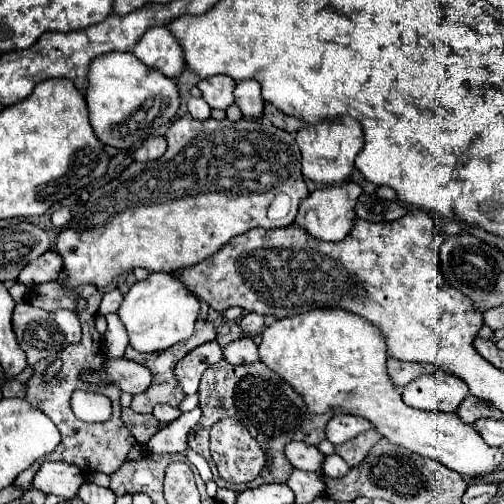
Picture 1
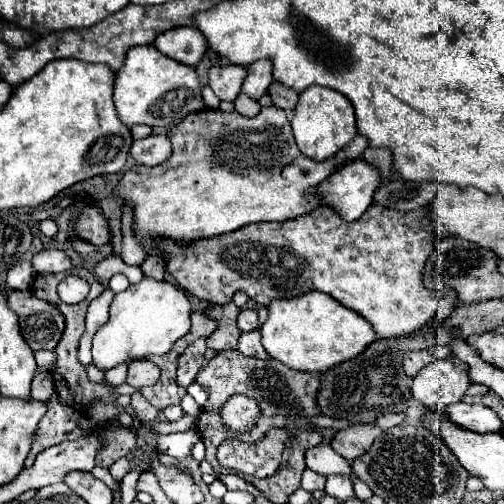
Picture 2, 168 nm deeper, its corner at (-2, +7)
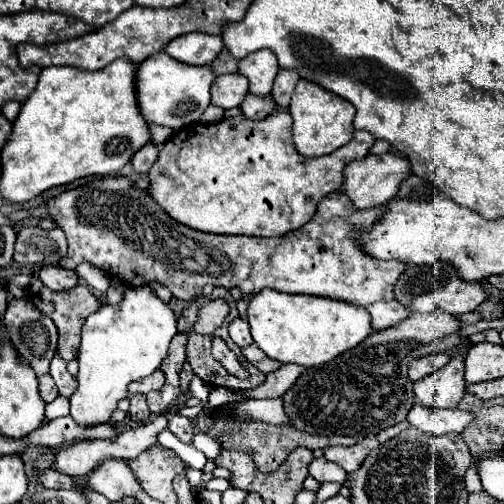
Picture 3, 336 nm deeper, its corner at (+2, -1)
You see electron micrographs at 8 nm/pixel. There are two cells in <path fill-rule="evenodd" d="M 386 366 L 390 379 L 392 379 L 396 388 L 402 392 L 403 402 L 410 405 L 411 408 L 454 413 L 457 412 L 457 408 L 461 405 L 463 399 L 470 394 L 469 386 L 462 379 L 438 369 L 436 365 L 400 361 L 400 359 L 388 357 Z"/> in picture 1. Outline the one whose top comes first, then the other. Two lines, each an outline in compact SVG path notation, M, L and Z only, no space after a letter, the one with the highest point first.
M388 357L387 362L387 374L390 379L392 379L396 388L401 391L404 387L411 383L411 381L421 377L422 375L427 375L438 370L436 365L430 363L417 363L400 361L400 359L395 359L393 357Z
M441 369L411 381L401 392L403 402L410 405L411 408L445 413L457 412L457 408L463 399L470 394L469 386L462 379Z

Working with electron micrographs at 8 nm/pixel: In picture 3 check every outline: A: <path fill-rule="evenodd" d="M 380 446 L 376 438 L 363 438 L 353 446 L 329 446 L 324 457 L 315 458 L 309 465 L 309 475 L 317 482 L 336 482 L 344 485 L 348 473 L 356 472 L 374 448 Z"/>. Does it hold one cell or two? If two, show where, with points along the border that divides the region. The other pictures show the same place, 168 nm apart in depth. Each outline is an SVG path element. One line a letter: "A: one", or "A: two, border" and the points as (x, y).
A: two, border (324, 458), (335, 461), (348, 472)

